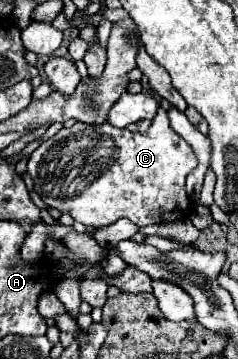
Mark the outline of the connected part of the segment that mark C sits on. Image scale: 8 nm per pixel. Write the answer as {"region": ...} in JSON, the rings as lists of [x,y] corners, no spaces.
{"region":[[[162,108],[154,116],[148,132],[138,134],[126,128],[116,128],[112,124],[86,126],[74,124],[72,128],[62,128],[56,136],[44,140],[28,158],[28,174],[34,180],[36,194],[50,206],[60,212],[70,214],[76,222],[88,228],[104,228],[114,224],[120,218],[132,220],[136,226],[176,222],[182,218],[190,218],[192,206],[190,196],[184,188],[184,180],[194,170],[198,160],[194,152],[178,134],[170,130],[168,114]]]}

